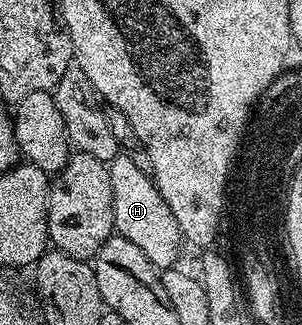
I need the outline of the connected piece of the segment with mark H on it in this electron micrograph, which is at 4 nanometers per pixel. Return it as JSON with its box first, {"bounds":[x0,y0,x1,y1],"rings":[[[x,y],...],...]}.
{"bounds":[108,155,183,270],"rings":[[[118,155],[113,161],[108,162],[108,166],[113,188],[114,230],[120,236],[131,239],[131,243],[135,243],[135,247],[139,247],[158,270],[176,266],[183,238],[179,231],[179,223],[175,223],[175,215],[171,215],[171,207],[167,207],[152,176],[135,167],[131,158],[124,155]]]}

